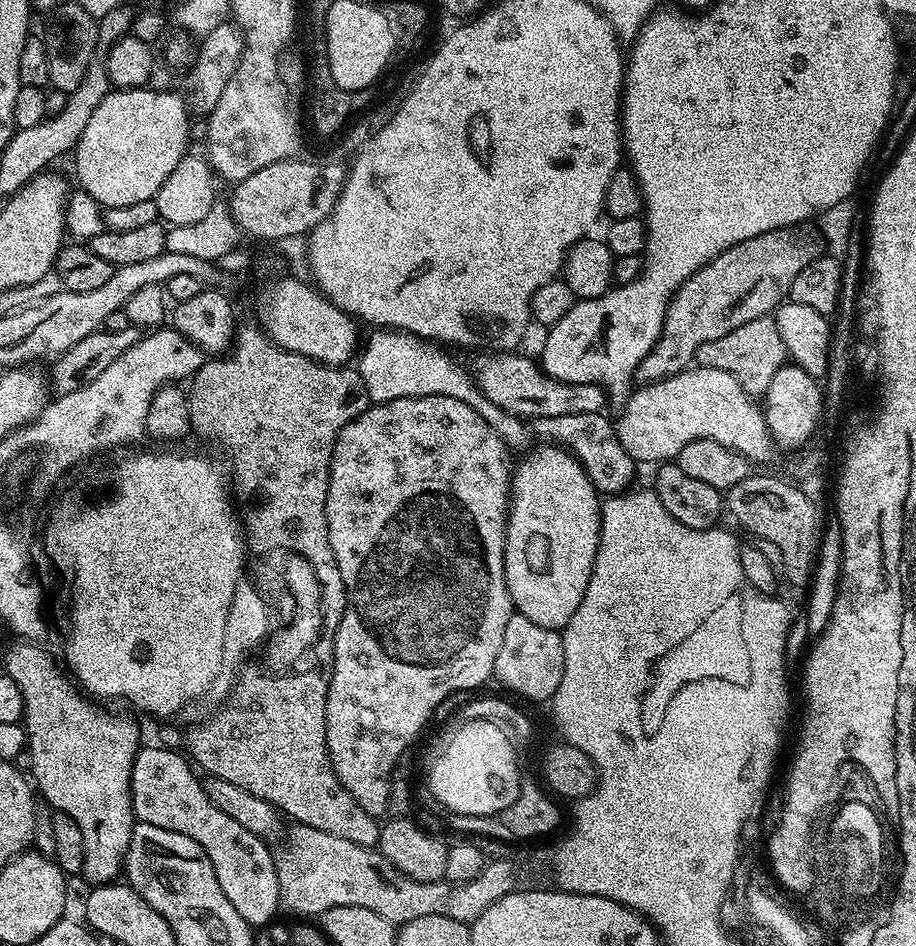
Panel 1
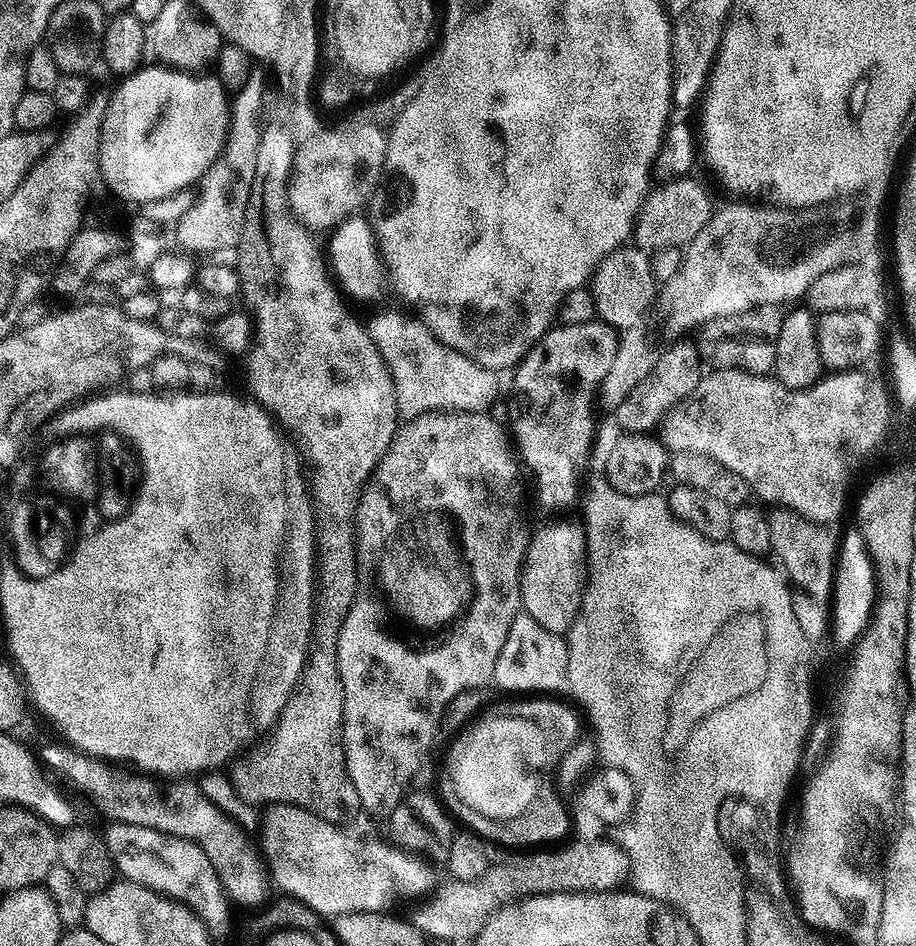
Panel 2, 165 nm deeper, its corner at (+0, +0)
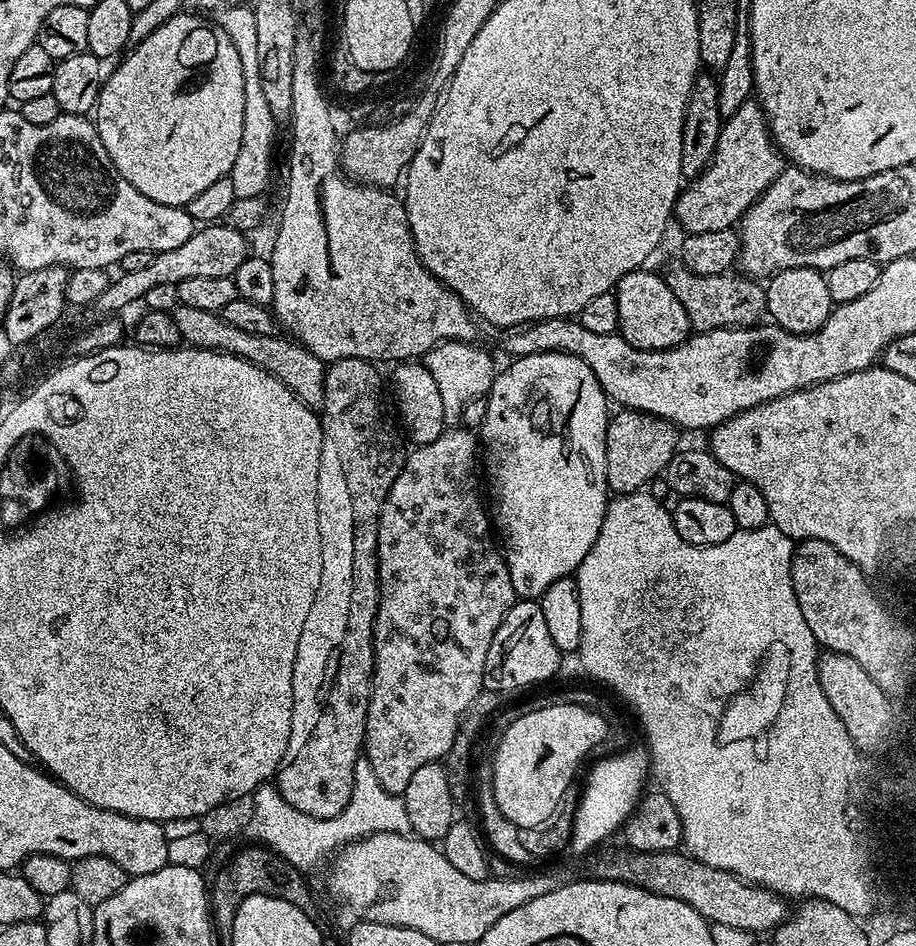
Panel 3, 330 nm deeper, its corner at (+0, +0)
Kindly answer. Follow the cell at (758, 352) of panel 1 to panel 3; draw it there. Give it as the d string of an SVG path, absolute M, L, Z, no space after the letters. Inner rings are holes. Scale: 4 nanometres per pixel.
M673 262L668 272L663 273L666 286L674 290L674 298L682 304L686 318L697 333L709 332L715 328L752 326L763 321L766 316L765 285L745 275L703 276L694 274L685 264Z

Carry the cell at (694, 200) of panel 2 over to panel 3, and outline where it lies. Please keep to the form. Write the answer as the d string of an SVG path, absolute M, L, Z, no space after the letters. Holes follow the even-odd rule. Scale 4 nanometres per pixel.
M750 98L738 110L734 110L732 116L727 117L720 125L718 134L718 146L712 155L712 162L691 181L692 184L681 191L676 200L674 209L675 223L680 223L685 233L693 232L713 232L714 230L726 230L739 225L741 218L746 214L749 206L763 194L778 178L780 173L786 167L785 157L779 148L776 147L776 141L772 138L772 133L768 131L768 119L764 117L764 110L755 99Z

